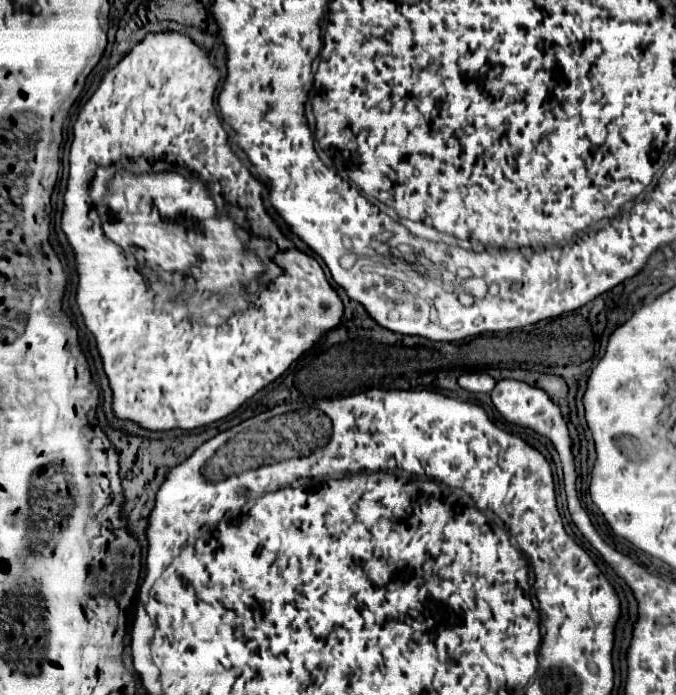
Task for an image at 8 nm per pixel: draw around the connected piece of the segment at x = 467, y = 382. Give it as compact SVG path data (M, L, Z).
M463 374L459 376L459 386L469 392L491 392L495 380L487 374Z

